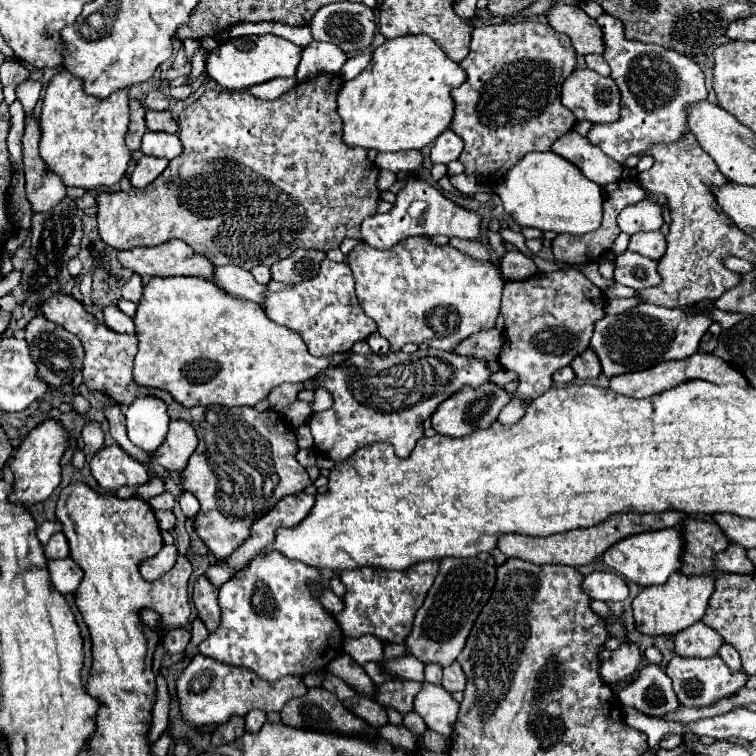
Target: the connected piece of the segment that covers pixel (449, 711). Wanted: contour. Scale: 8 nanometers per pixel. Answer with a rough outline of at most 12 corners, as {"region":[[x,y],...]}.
{"region":[[423,682],[415,712],[449,738],[459,702],[443,686]]}

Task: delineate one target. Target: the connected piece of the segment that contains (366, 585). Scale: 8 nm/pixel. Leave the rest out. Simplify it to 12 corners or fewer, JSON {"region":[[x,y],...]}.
{"region":[[437,560],[403,572],[343,570],[353,638],[403,642],[439,570]]}

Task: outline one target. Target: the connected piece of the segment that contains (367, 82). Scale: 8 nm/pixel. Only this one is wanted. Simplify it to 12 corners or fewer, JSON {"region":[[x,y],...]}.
{"region":[[433,38],[385,40],[337,96],[343,142],[421,150],[465,70]]}

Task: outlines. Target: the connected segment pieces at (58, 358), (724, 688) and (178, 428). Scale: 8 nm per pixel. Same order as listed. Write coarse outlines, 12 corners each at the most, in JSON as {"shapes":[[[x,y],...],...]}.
{"shapes":[[[37,314],[25,328],[39,378],[69,384],[83,344]],[[719,658],[665,668],[683,706],[709,706],[747,682]],[[171,420],[155,460],[181,472],[197,448],[189,422]]]}

